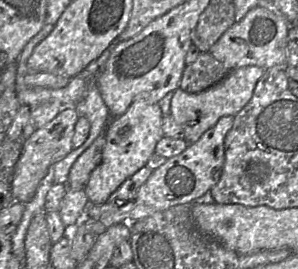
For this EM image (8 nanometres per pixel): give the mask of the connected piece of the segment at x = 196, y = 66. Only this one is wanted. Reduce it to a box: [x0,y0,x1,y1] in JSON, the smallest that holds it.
[178,51,230,93]

